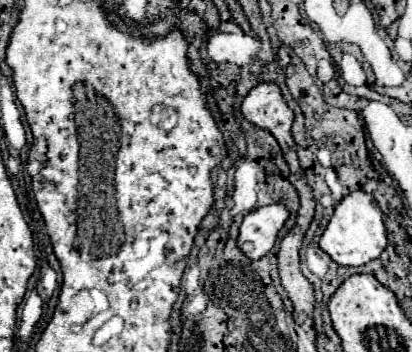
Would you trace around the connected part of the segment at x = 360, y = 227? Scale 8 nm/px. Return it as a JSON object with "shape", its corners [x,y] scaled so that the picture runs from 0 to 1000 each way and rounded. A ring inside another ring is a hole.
{"shape":[[[859,543],[840,554],[811,594],[801,634],[777,679],[777,702],[820,747],[820,753],[888,753],[927,724],[942,696],[942,651],[932,639],[932,605],[903,554],[883,543]]]}

